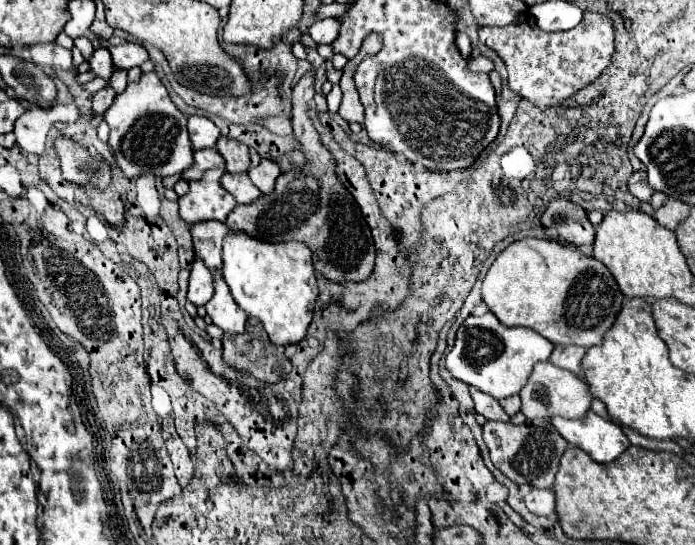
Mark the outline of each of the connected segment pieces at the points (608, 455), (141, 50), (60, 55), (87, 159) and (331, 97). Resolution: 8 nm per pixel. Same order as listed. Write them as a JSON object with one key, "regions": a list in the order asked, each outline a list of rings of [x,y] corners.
{"regions":[[[[593,411],[583,419],[553,417],[551,423],[571,445],[583,449],[597,463],[611,463],[631,445],[621,427]]],[[[121,43],[117,47],[111,47],[111,55],[113,55],[113,63],[119,69],[131,69],[131,67],[139,67],[143,61],[149,59],[147,49],[141,43]]],[[[55,47],[55,59],[53,69],[71,69],[71,51],[65,47]]],[[[61,135],[55,139],[55,153],[61,163],[63,179],[75,185],[93,185],[103,191],[111,185],[111,165],[101,157],[91,157],[91,153],[81,147],[71,137]]],[[[333,85],[331,93],[327,95],[327,105],[329,105],[329,113],[339,111],[339,105],[341,105],[341,89],[339,89],[339,85]]]]}

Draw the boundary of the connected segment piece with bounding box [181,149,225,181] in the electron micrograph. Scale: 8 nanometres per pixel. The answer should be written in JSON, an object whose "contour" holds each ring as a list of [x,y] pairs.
{"contour":[[[217,149],[195,151],[195,153],[193,153],[193,159],[195,159],[195,163],[191,165],[191,169],[187,169],[187,171],[181,173],[181,179],[185,179],[185,181],[201,179],[203,171],[207,171],[207,169],[213,169],[213,167],[225,167],[225,165],[223,165],[223,159],[221,159],[221,155],[219,155]]]}

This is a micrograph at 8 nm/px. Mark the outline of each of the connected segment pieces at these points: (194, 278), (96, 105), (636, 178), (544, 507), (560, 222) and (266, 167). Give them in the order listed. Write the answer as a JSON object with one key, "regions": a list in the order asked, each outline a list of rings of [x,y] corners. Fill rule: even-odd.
{"regions":[[[[195,259],[189,275],[187,299],[199,307],[205,305],[211,297],[213,297],[213,273],[207,267],[203,267],[201,259]]],[[[111,85],[99,89],[99,91],[93,95],[93,109],[99,113],[99,117],[109,109],[109,105],[113,103],[113,99],[115,99],[115,91],[113,91]]],[[[635,171],[629,179],[629,191],[639,197],[641,201],[649,201],[651,195],[655,193],[655,189],[651,189],[649,181],[647,181],[647,173],[645,171]]],[[[531,489],[525,495],[527,509],[535,515],[555,513],[555,491],[553,489]]],[[[555,199],[547,211],[543,213],[543,227],[557,229],[559,237],[565,239],[571,245],[593,245],[595,241],[595,229],[587,219],[587,213],[567,201],[567,199]]],[[[261,159],[261,163],[257,167],[249,169],[249,177],[259,187],[261,193],[271,193],[275,187],[275,179],[279,175],[281,175],[281,169],[271,159]]]]}

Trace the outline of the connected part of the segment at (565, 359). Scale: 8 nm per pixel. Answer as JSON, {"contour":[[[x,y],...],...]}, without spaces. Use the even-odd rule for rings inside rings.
{"contour":[[[555,345],[549,361],[555,363],[561,369],[567,369],[571,373],[583,375],[581,371],[581,359],[585,355],[585,347],[571,347],[571,345]]]}

